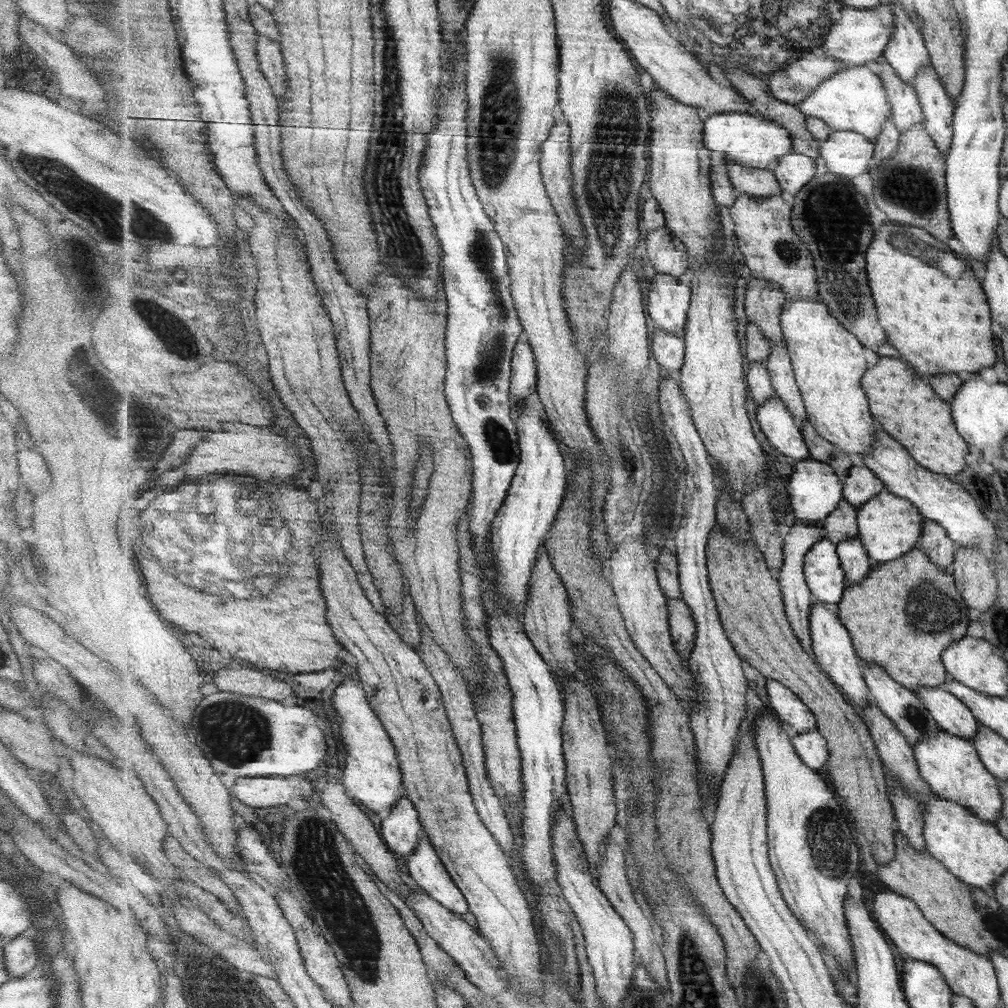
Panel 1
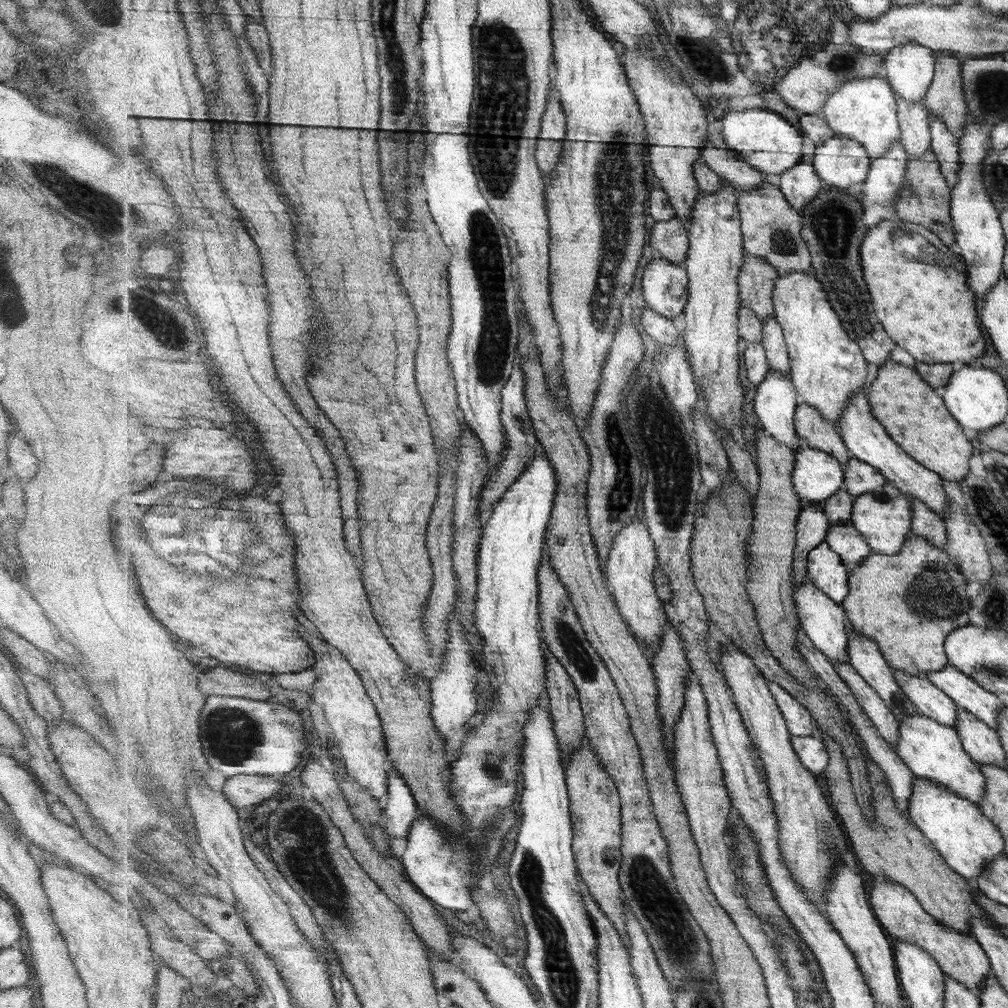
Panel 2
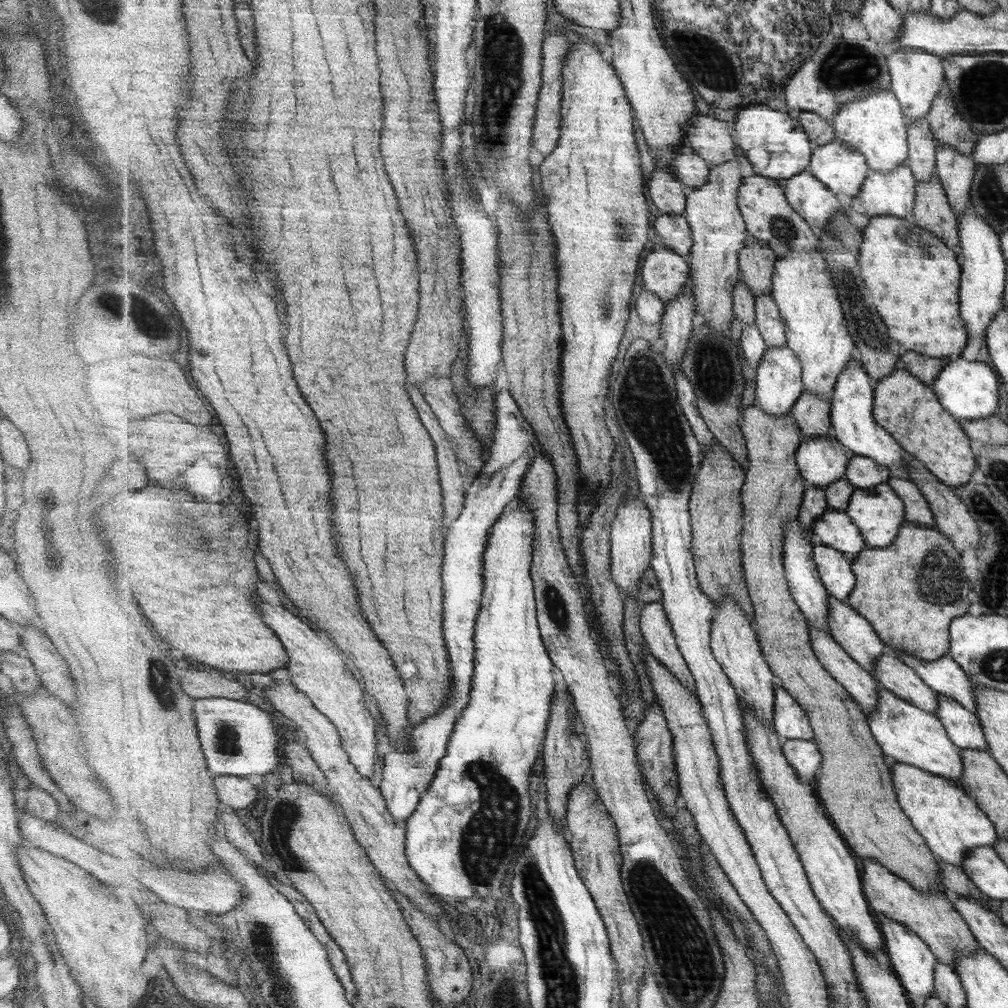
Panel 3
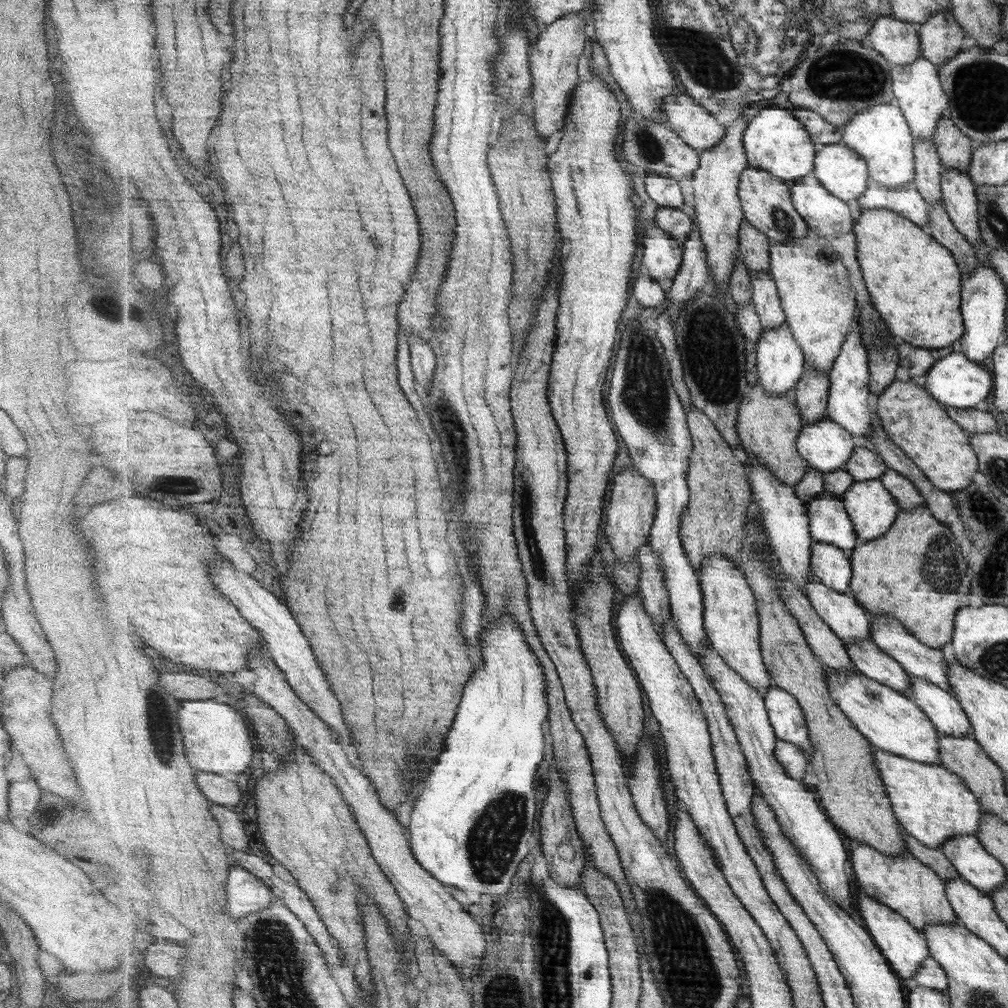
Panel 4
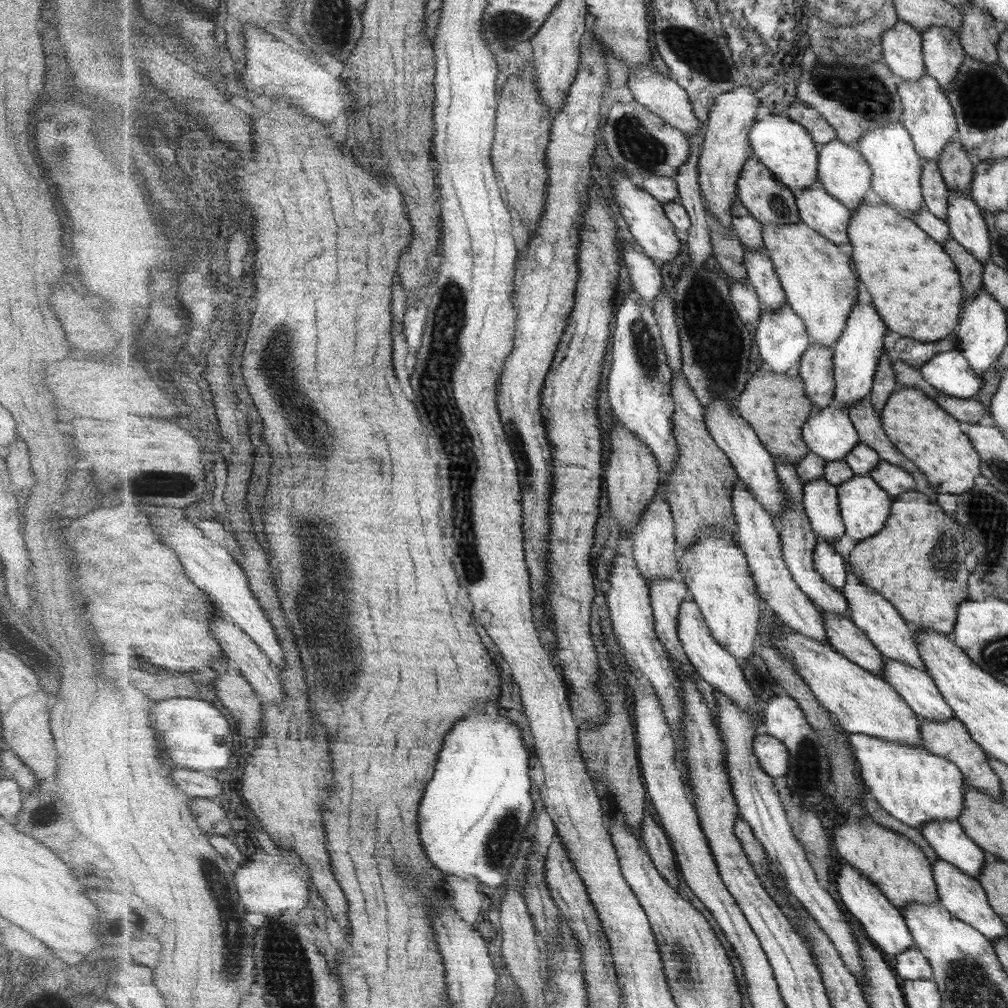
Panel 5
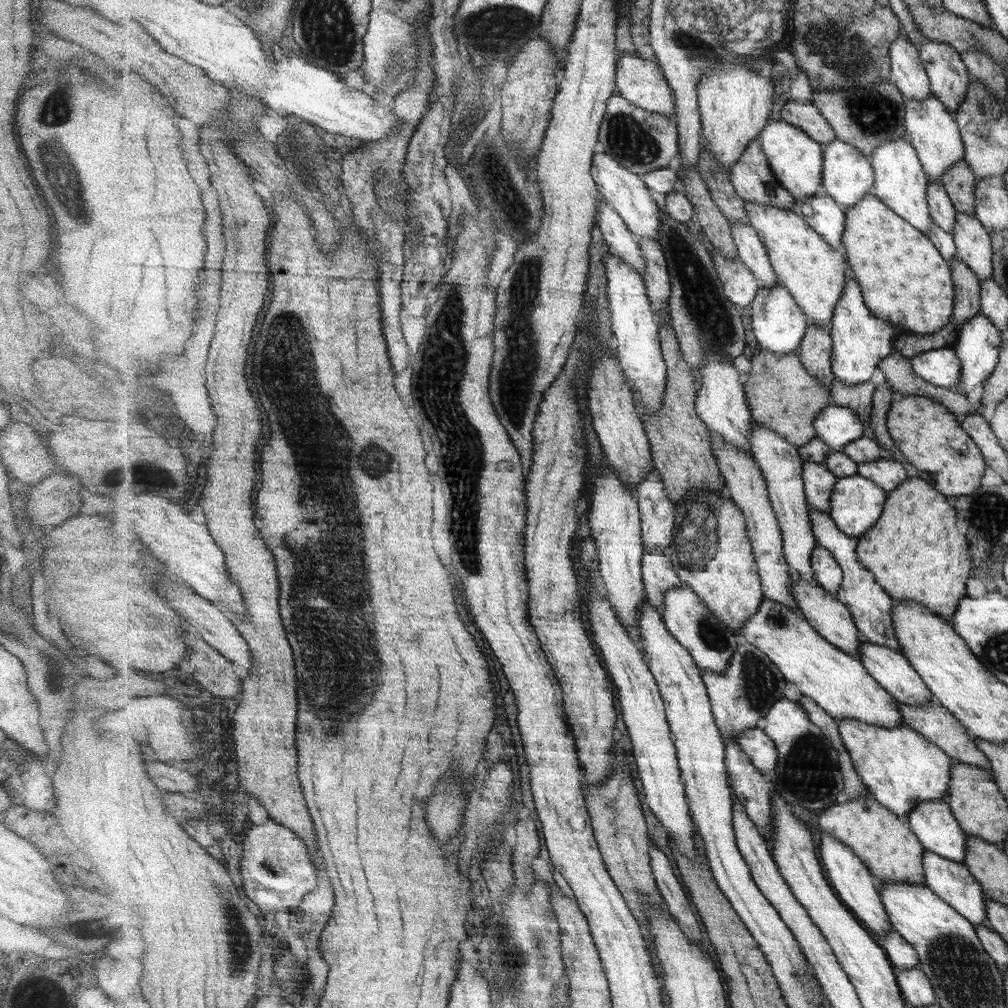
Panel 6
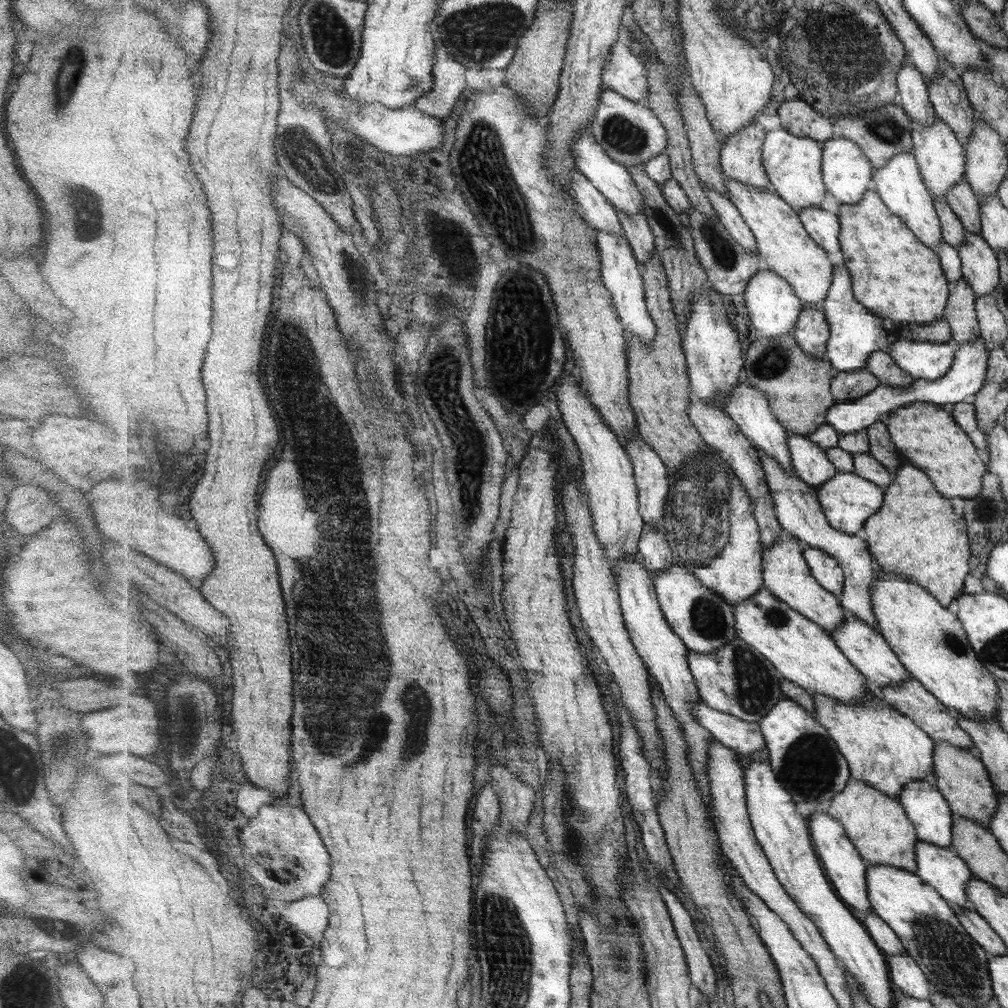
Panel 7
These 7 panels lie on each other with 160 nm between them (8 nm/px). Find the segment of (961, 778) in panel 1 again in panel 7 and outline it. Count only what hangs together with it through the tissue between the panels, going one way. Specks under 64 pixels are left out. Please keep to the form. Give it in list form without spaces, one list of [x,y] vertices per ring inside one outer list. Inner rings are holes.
[[[763,587],[755,596],[751,596],[734,606],[737,636],[764,654],[780,671],[785,679],[800,684],[809,692],[822,692],[841,702],[863,702],[878,690],[868,678],[845,656],[839,645],[833,640],[831,633],[821,628],[813,620],[804,616],[790,604],[775,596],[770,589]]]

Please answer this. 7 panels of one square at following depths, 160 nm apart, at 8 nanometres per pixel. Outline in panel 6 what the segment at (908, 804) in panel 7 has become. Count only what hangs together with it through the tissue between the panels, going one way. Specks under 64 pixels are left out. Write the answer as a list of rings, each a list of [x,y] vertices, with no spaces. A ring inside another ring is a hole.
[[[946,799],[921,803],[908,814],[908,820],[926,850],[964,862],[967,834]]]

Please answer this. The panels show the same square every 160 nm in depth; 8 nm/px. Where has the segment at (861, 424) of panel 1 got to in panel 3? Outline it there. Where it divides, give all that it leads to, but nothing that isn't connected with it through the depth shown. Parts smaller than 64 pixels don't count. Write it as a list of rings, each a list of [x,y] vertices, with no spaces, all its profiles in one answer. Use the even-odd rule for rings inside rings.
[[[791,251],[779,257],[775,263],[771,291],[785,321],[789,348],[802,360],[805,391],[814,392],[823,398],[831,397],[838,376],[850,360],[858,356],[856,342],[854,337],[851,338],[846,313],[833,277],[823,251]]]

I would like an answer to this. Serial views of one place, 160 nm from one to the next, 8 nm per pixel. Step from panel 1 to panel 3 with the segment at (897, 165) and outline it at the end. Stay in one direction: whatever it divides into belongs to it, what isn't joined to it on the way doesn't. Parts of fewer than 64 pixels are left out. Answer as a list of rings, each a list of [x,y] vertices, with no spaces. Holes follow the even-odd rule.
[[[937,174],[929,182],[918,182],[914,207],[917,225],[937,235],[958,256],[962,254],[959,216]]]

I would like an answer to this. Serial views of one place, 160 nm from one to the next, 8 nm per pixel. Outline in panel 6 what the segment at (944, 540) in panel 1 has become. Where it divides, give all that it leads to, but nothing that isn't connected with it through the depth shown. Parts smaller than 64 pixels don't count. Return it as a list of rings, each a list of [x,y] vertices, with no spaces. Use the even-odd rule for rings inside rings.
[[[886,456],[870,463],[859,464],[858,475],[873,480],[887,492],[897,490],[909,478],[903,464],[893,462]]]

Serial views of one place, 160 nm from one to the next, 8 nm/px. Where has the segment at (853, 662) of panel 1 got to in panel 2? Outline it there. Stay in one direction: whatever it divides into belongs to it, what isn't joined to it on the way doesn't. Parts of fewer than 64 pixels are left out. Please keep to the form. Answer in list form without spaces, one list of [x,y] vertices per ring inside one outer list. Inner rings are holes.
[[[808,574],[798,591],[794,592],[794,599],[798,607],[798,618],[803,630],[809,635],[815,646],[825,653],[833,664],[841,661],[850,662],[848,632],[852,629],[852,625],[843,604],[837,603],[830,596],[827,596],[827,593],[815,584]]]

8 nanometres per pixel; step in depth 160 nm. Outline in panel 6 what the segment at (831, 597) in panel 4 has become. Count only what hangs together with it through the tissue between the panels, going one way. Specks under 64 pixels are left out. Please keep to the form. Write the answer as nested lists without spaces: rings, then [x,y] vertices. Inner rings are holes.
[[[755,420],[753,421],[754,427],[750,434],[752,454],[762,468],[770,492],[771,504],[778,516],[778,524],[782,526],[784,552],[790,564],[790,573],[793,577],[803,577],[805,580],[816,582],[812,558],[819,542],[815,539],[810,504],[806,500],[803,477],[805,460],[797,445],[791,444],[791,441],[767,425],[758,425]]]

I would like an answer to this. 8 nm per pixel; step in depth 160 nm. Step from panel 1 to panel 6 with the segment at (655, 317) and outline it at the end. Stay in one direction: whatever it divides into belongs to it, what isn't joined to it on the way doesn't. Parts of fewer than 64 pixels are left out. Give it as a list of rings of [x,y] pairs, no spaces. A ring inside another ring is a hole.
[[[605,152],[594,154],[591,172],[598,184],[601,196],[615,207],[615,210],[623,217],[627,226],[639,238],[647,237],[660,243],[658,238],[660,237],[659,229],[662,221],[662,210],[659,208],[659,204],[653,200],[651,189],[645,184],[645,181]]]

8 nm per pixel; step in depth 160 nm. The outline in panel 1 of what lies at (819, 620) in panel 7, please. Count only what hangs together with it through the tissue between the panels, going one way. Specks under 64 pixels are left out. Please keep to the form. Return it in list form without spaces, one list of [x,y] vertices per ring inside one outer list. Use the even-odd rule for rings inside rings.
[[[920,686],[915,693],[943,730],[973,740],[978,731],[979,720],[958,696],[941,688],[928,686]]]

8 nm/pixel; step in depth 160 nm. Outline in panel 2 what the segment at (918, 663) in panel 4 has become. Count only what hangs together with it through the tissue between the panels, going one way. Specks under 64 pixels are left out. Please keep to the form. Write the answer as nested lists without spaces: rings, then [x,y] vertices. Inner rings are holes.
[[[947,665],[943,670],[930,672],[927,677],[959,707],[966,708],[991,728],[997,728],[999,711],[1006,706],[994,692],[983,688],[956,666]]]

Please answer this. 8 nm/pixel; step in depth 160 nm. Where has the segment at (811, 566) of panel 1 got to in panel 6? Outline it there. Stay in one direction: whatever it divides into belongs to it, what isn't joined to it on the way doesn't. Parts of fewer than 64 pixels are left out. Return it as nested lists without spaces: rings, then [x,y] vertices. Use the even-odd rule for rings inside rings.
[[[818,547],[813,552],[812,563],[816,582],[836,596],[842,587],[844,572],[835,556],[827,548]]]

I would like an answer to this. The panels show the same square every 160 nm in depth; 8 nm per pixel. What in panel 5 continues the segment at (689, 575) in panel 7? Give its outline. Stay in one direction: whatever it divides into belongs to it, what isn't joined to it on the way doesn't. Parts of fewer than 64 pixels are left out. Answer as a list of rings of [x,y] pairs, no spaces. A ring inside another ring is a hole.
[[[694,599],[684,600],[681,603],[679,612],[679,638],[683,643],[683,648],[696,668],[696,671],[715,689],[724,692],[730,699],[733,699],[742,709],[755,715],[758,719],[763,719],[758,698],[755,696],[746,673],[742,669],[738,658],[723,644],[719,642],[709,629],[700,606]]]

